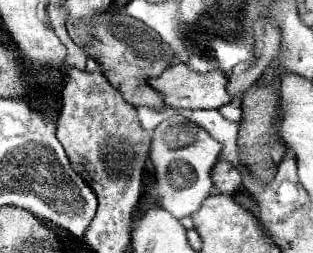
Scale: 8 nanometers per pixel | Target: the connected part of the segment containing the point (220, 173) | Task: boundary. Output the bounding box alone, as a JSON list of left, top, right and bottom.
[210,160,240,194]

